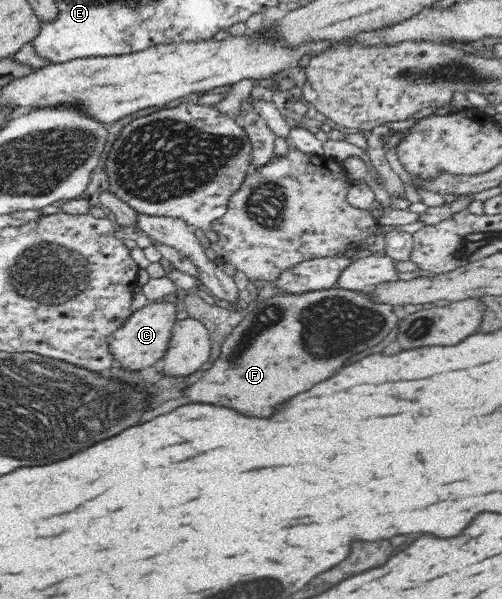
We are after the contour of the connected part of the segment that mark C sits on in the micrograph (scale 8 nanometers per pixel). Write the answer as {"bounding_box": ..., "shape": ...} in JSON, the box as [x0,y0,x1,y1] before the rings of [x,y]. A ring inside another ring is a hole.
{"bounding_box":[106,300,179,372],"shape":[[[159,300],[158,303],[149,302],[135,312],[107,337],[106,347],[109,349],[112,359],[119,362],[120,368],[127,372],[138,372],[143,368],[153,366],[165,354],[173,325],[177,322],[175,318],[179,308],[179,305]]]}

